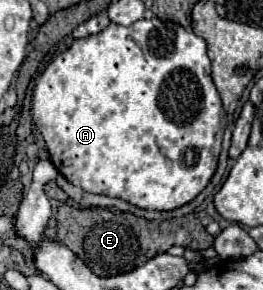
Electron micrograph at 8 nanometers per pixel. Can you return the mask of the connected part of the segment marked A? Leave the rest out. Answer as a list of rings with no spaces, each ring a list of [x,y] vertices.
[[[142,18],[130,26],[110,24],[56,56],[34,86],[32,120],[46,142],[52,164],[70,184],[92,194],[122,198],[144,210],[180,208],[206,188],[228,124],[210,76],[204,38],[158,18]]]

